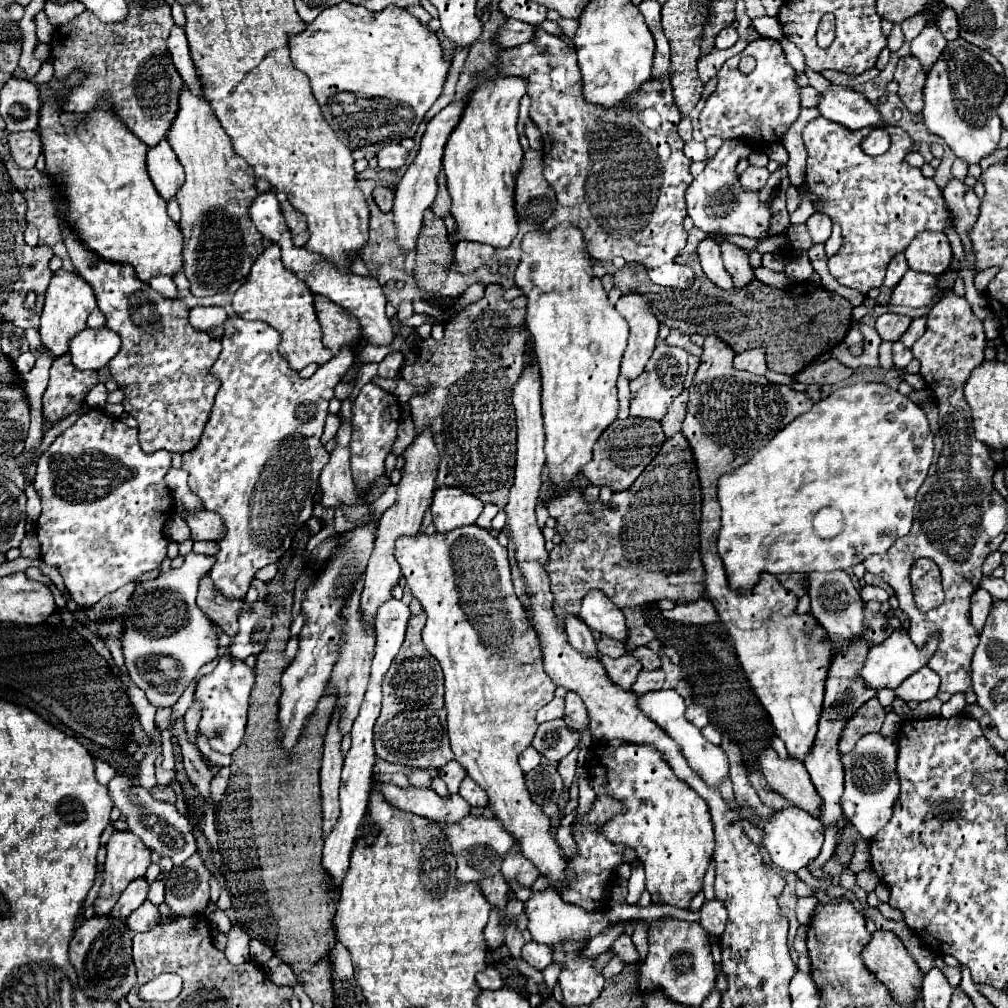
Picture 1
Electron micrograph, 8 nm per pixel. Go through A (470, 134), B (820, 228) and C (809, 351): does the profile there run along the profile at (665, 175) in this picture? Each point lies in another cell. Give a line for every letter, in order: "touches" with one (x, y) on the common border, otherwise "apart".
A: touches (519, 77)
B: apart
C: touches (676, 287)

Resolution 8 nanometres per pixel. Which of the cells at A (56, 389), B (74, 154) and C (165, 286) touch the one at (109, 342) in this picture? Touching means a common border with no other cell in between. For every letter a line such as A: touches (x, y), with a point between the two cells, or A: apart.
A: touches (79, 368)
B: apart
C: apart

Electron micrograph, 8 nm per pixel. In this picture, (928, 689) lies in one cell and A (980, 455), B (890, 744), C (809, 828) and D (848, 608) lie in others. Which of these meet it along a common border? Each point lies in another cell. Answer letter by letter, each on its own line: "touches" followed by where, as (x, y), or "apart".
A: touches (939, 677)
B: apart
C: apart
D: apart

